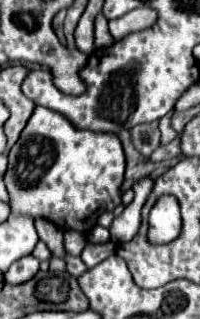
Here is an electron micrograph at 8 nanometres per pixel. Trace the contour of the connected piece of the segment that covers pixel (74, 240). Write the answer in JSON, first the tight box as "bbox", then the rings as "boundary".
{"bbox":[65,231,87,255],"boundary":[[[65,231],[65,251],[69,255],[81,255],[87,245],[87,237],[79,235],[79,231]]]}

